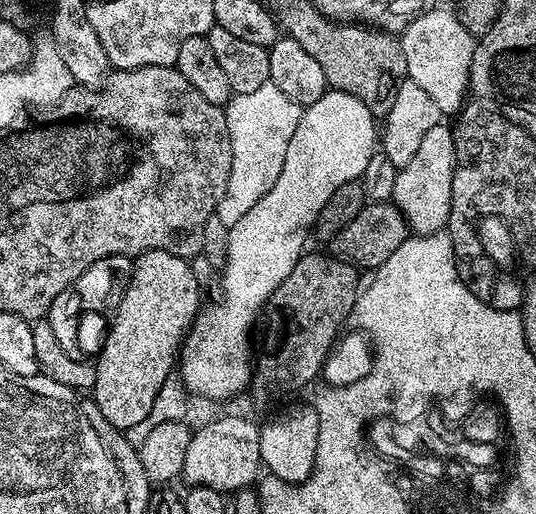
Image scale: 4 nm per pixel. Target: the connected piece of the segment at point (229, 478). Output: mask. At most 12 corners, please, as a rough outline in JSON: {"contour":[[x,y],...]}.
{"contour":[[221,416],[191,438],[180,479],[236,494],[263,468],[260,427]]}

